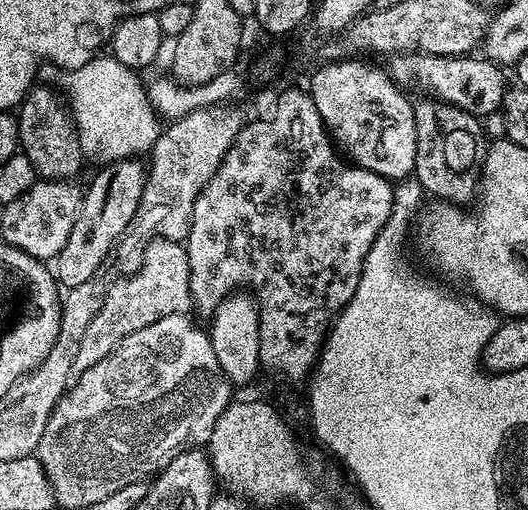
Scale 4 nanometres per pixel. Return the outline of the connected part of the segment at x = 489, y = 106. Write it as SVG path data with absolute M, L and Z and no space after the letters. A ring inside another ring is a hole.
M406 52L392 55L388 59L387 73L398 86L421 85L430 90L432 97L446 102L468 114L484 116L502 109L507 83L498 63L484 56L458 56L456 54L419 54ZM390 61L390 62L389 62Z

